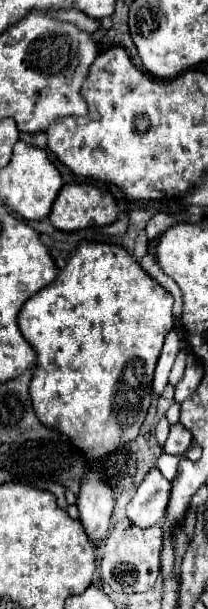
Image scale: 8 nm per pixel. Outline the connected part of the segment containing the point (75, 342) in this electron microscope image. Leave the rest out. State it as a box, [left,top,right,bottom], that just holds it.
[18,244,174,544]

